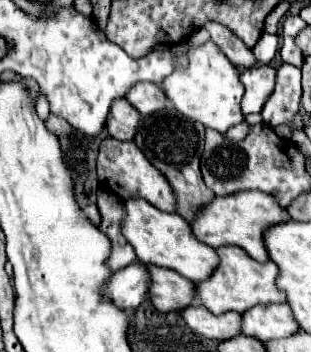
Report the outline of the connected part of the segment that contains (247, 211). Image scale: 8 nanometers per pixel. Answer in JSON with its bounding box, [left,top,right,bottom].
[191,190,289,262]

